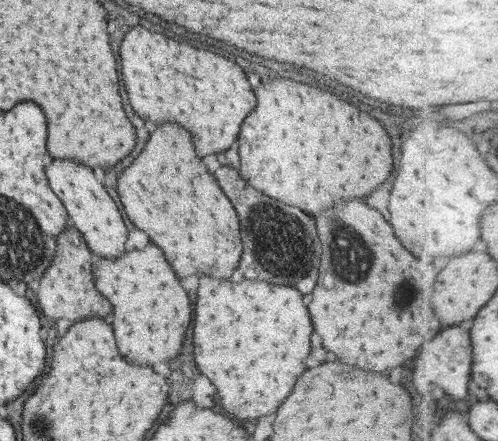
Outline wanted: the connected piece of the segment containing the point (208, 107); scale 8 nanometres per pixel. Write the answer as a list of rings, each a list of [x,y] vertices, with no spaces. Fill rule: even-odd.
[[[132,28],[120,46],[120,56],[122,80],[134,112],[156,126],[164,122],[184,126],[192,134],[200,158],[228,150],[236,142],[244,118],[256,106],[244,70],[208,50],[180,44],[146,28]]]

